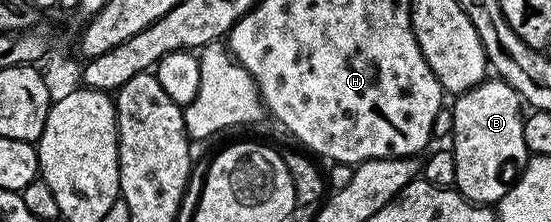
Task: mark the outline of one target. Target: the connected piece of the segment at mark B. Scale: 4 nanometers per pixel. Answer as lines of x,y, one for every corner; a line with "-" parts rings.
487,79
480,85
473,85
465,93
457,94
455,101
458,102
452,105
454,114
452,152
456,167
453,188
476,205
497,206
507,188
518,180
528,160
526,144
524,143
524,127
522,126
524,102
516,90
508,82
501,79

